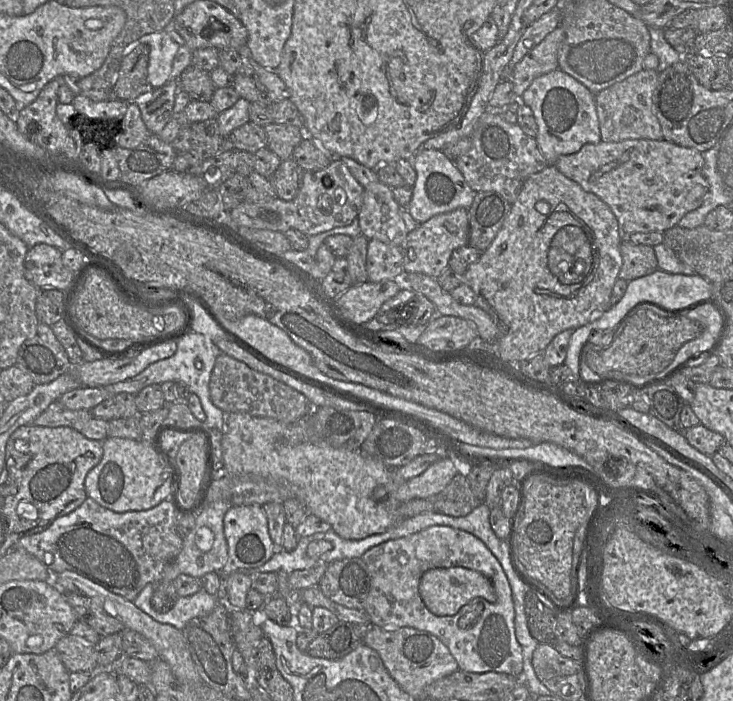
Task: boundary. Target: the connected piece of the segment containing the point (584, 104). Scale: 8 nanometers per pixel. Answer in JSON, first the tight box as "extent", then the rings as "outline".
{"extent":[521,69,601,166],"outline":[[[561,69],[543,74],[527,87],[521,101],[529,106],[535,117],[538,133],[536,141],[548,166],[562,155],[578,152],[587,143],[601,142],[595,94]]]}

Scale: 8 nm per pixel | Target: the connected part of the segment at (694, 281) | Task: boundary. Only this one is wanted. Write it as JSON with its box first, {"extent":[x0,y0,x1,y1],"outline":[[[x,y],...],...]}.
{"extent":[564,269,712,376],"outline":[[[657,269],[650,275],[643,276],[632,281],[628,281],[627,289],[622,299],[611,306],[598,319],[581,326],[573,331],[571,335],[566,358],[564,364],[570,368],[575,376],[579,376],[580,372],[580,357],[583,347],[587,344],[589,337],[596,331],[603,331],[599,329],[614,328],[623,319],[625,319],[632,309],[637,305],[651,302],[658,304],[674,312],[683,309],[695,302],[707,300],[712,296],[712,283],[699,274],[684,275],[672,274],[663,270]]]}

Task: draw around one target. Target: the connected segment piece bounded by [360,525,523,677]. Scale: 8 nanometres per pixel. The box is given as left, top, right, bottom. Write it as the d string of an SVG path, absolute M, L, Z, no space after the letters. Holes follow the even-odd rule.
M433 525L417 533L373 546L360 558L370 575L370 590L364 610L373 626L384 629L413 627L431 633L448 647L459 669L463 671L494 671L521 677L523 654L515 635L512 590L498 559L479 538L451 526ZM455 566L478 571L489 578L496 592L496 602L476 597L453 616L436 616L431 613L419 594L422 574L433 568ZM468 612L475 616L475 623L460 628L458 621Z

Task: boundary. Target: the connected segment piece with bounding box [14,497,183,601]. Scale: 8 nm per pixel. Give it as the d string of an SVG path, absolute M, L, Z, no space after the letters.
M87 497L78 508L54 520L43 532L20 538L14 548L24 549L35 556L51 574L72 571L126 600L134 601L147 584L160 582L165 567L181 552L183 538L176 530L178 516L169 499L148 510L119 513Z

